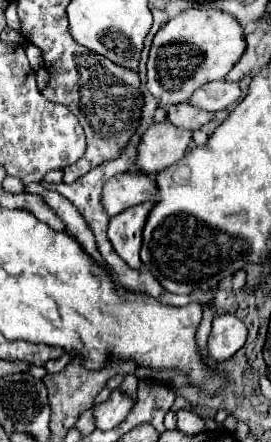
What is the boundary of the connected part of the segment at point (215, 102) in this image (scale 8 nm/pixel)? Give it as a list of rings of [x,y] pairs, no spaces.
[[[219,80],[219,82],[211,82],[211,84],[195,90],[189,104],[195,108],[207,110],[207,112],[219,112],[219,110],[233,106],[239,100],[239,96],[241,96],[239,84]]]

